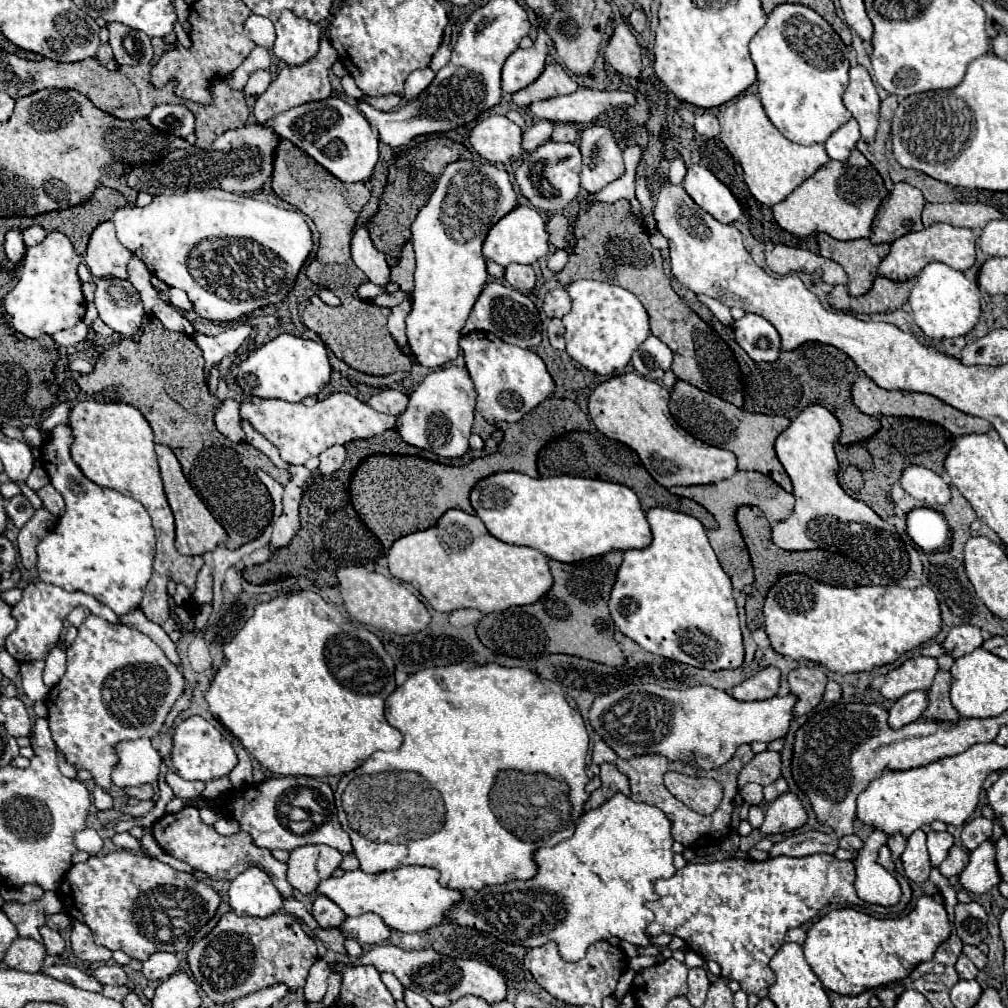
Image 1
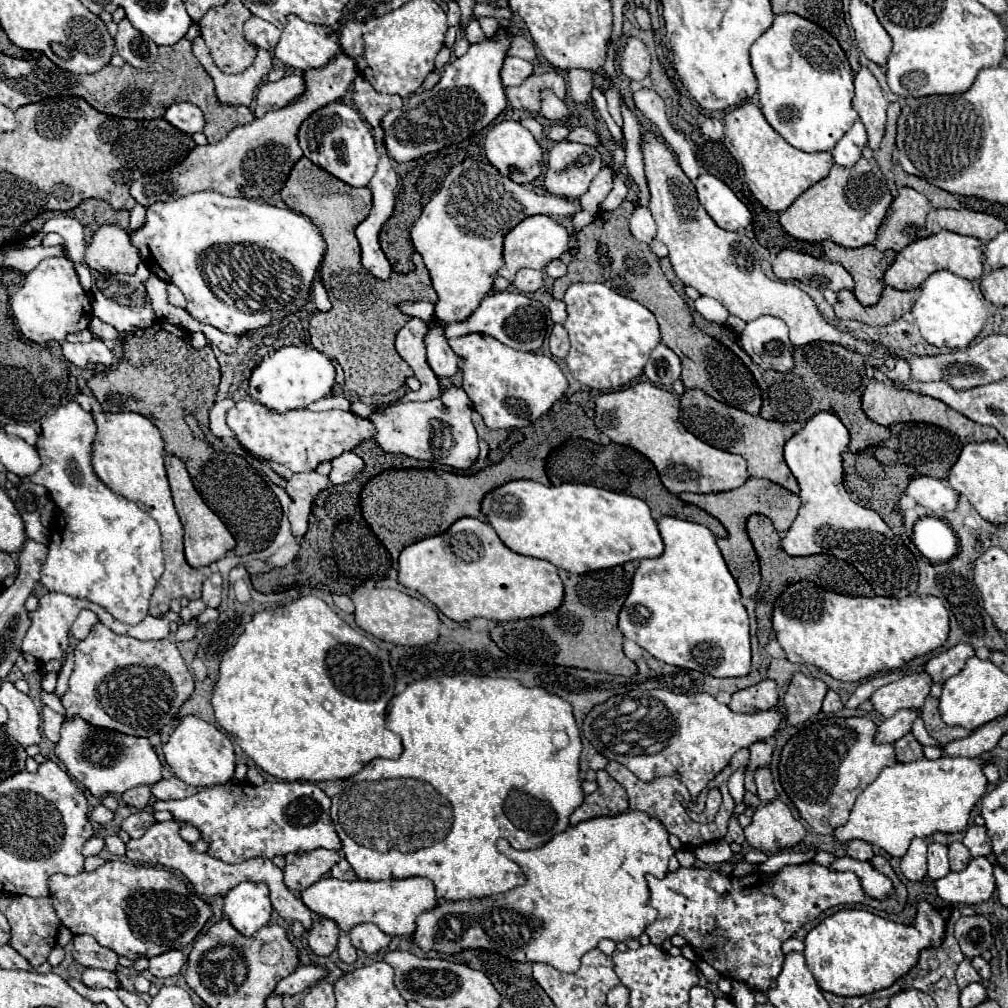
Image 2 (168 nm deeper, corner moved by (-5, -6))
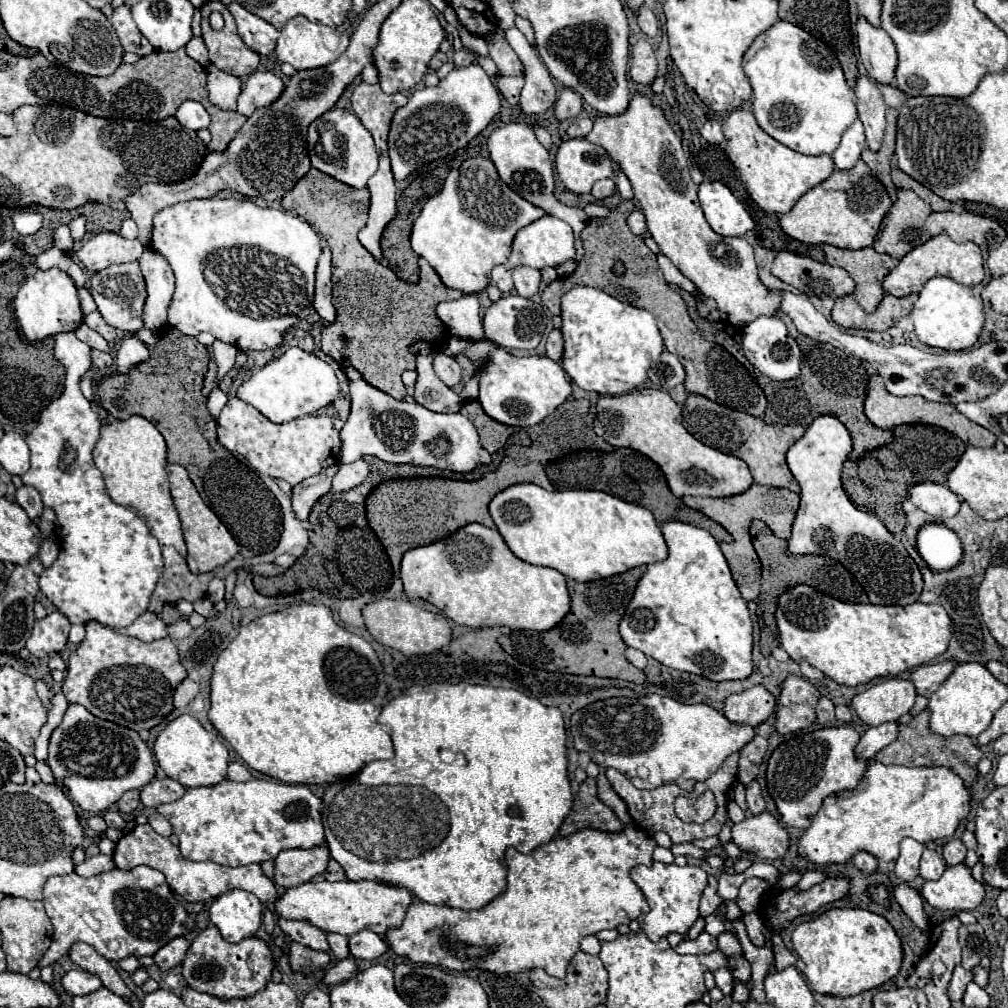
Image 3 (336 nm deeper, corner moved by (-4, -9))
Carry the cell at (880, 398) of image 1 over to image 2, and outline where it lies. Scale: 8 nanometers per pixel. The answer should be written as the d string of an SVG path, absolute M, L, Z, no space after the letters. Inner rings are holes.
M872 378L870 384L864 390L862 408L864 408L864 412L870 420L874 420L876 424L882 424L882 426L890 426L890 424L898 424L898 422L924 422L924 424L936 424L940 428L950 430L962 442L986 442L986 440L998 438L998 432L992 426L980 426L980 424L968 420L966 416L962 416L960 412L952 410L950 406L946 406L944 402L940 402L936 398L918 394L918 392L912 392L912 390L904 390L896 384L882 382L882 380L876 380L876 378Z

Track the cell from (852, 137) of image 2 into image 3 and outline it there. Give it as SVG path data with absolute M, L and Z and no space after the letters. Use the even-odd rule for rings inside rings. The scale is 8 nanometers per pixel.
M855 121L855 123L845 131L845 135L843 135L843 139L841 139L841 143L839 143L839 147L837 147L835 153L831 155L835 167L837 167L837 169L843 169L843 171L849 171L849 169L857 163L857 159L859 159L861 151L865 149L865 145L867 145L867 143L865 143L865 133L863 133L863 123L861 123L861 121Z

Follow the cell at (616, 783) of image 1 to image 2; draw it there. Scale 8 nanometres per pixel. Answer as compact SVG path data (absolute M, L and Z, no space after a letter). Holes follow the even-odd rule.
M606 770L596 772L596 784L598 790L588 794L584 804L572 812L570 826L598 816L616 816L628 812L628 798L624 788Z

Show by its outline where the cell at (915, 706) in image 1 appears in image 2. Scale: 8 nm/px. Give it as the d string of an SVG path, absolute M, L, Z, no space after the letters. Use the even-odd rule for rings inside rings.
M900 710L896 712L892 718L886 718L874 736L876 744L892 744L896 740L900 740L906 732L910 732L914 718L918 716L916 710Z

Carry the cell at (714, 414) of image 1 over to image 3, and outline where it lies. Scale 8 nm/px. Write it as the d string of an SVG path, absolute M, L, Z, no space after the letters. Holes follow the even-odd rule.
M687 395L687 401L683 405L683 427L701 443L721 453L743 459L749 465L755 483L769 487L785 487L789 491L799 493L799 483L795 481L785 463L785 453L797 439L803 437L805 429L801 425L767 425L759 417L717 405L703 395Z

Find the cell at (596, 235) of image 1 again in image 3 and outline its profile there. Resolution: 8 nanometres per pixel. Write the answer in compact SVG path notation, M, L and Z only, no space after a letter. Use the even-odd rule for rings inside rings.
M623 201L619 207L615 207L611 211L609 217L595 219L595 221L585 225L587 233L583 233L583 245L585 245L583 263L579 263L575 273L567 275L563 279L557 279L545 287L545 291L541 295L543 305L553 315L559 315L561 295L567 293L575 285L589 285L589 287L603 289L605 293L609 293L611 297L615 297L619 301L631 303L639 309L647 309L661 323L663 341L665 341L667 351L675 353L683 361L683 367L687 373L685 387L689 393L703 395L703 397L707 397L723 407L731 407L737 411L745 411L753 417L761 417L765 407L767 407L767 401L765 401L765 395L763 395L759 383L747 373L747 369L729 351L725 351L717 343L705 341L699 335L697 325L693 323L693 319L687 313L685 301L663 279L663 273L657 265L653 251L641 241L641 237L631 235L631 229L627 227L627 217L633 211L633 207L635 207L633 201ZM595 225L603 225L601 227L603 233L599 233L599 237L595 235ZM603 235L605 235L605 239L603 239ZM617 261L623 265L621 273L613 271Z

